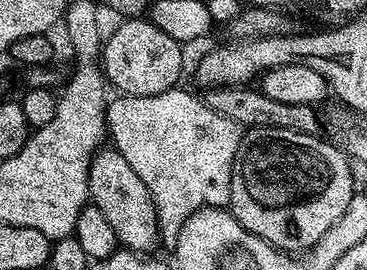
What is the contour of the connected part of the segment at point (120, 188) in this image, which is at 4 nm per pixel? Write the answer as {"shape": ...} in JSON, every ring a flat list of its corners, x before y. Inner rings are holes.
{"shape":[[115,149,98,150,89,166,89,199,92,206,98,207,107,217,111,229,115,232,118,244,124,250,138,253,153,253,159,247,161,227,157,224,157,206,153,204,147,185,137,174,127,160]]}

